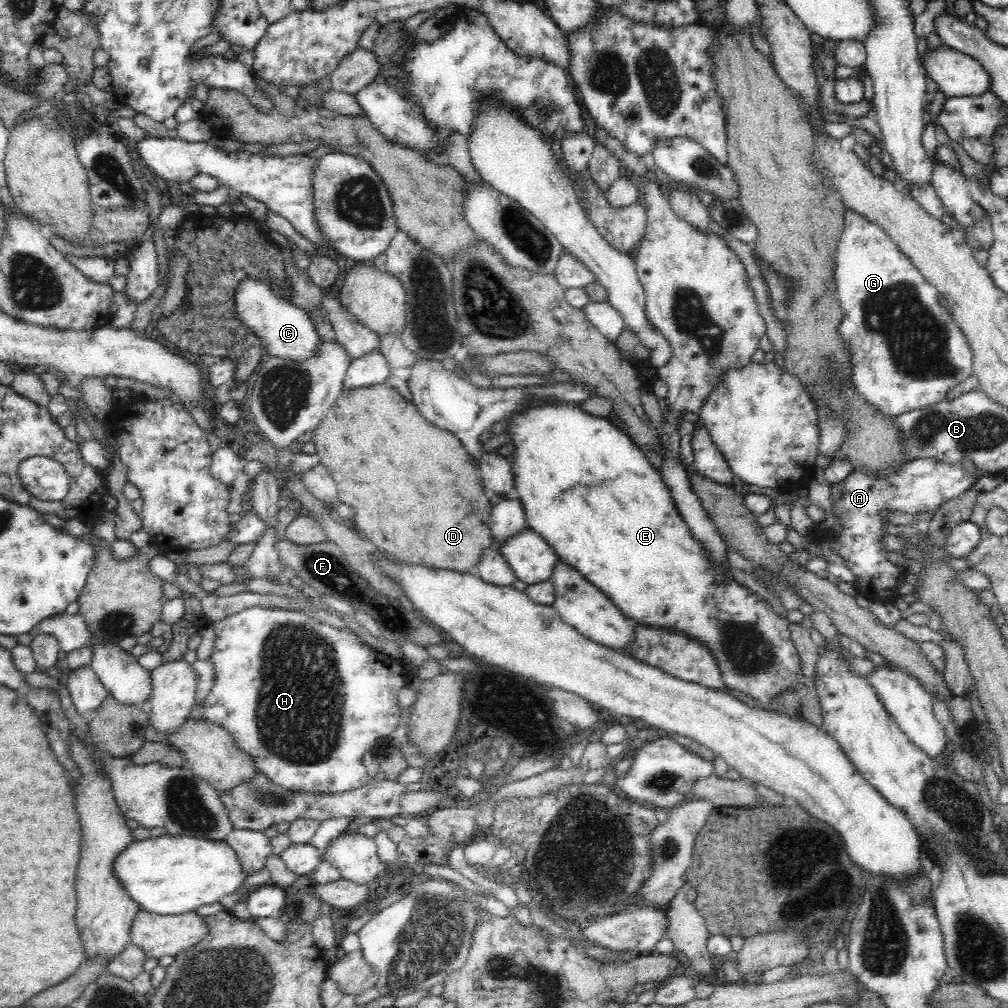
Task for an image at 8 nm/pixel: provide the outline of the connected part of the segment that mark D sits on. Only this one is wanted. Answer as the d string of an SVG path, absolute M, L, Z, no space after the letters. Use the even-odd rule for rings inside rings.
M380 385L374 388L360 388L360 390L352 390L352 392L341 392L334 406L325 412L320 424L313 431L314 438L312 440L316 444L316 453L319 456L320 464L328 469L335 480L340 502L354 507L354 516L351 523L353 529L371 541L377 549L389 553L392 557L404 563L468 573L473 566L480 562L482 555L493 546L495 540L489 527L492 503L484 495L481 471L474 464L474 459L462 447L458 437L446 431L446 429L429 423L418 412L415 405L400 397L394 388L385 388Z

